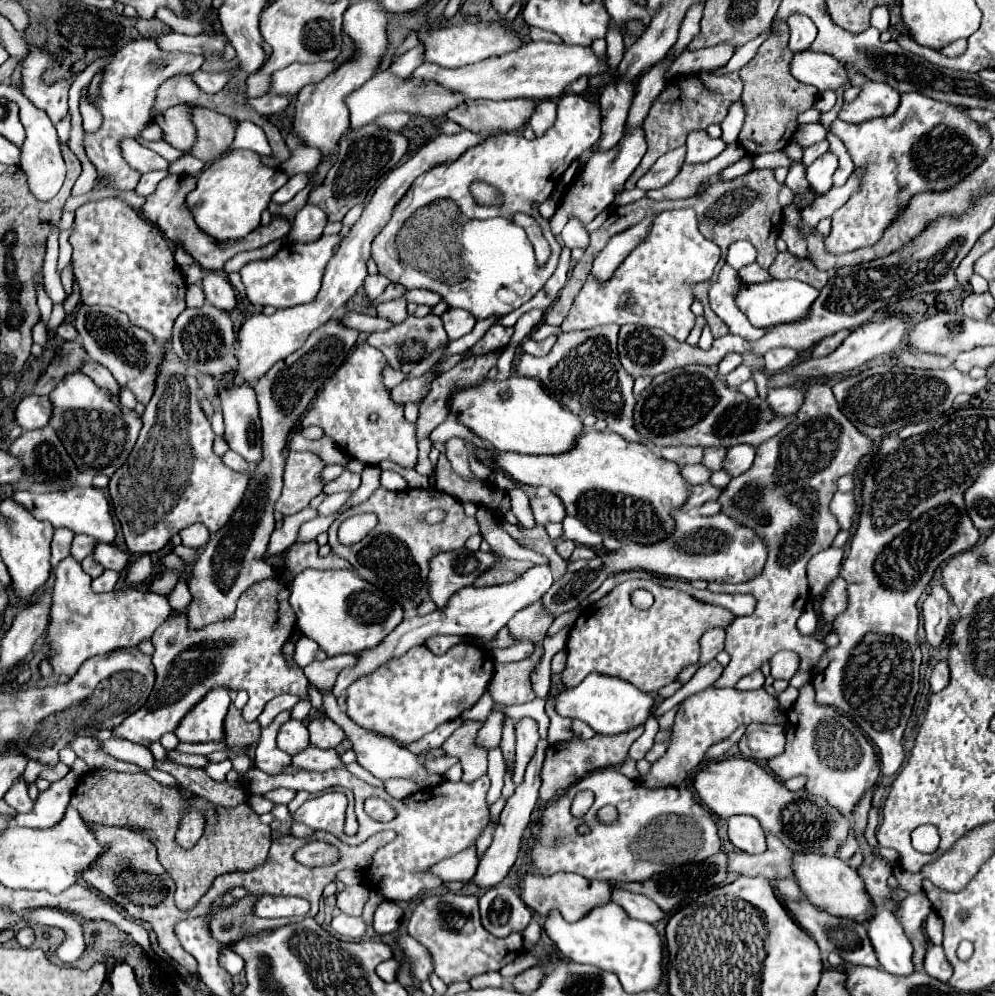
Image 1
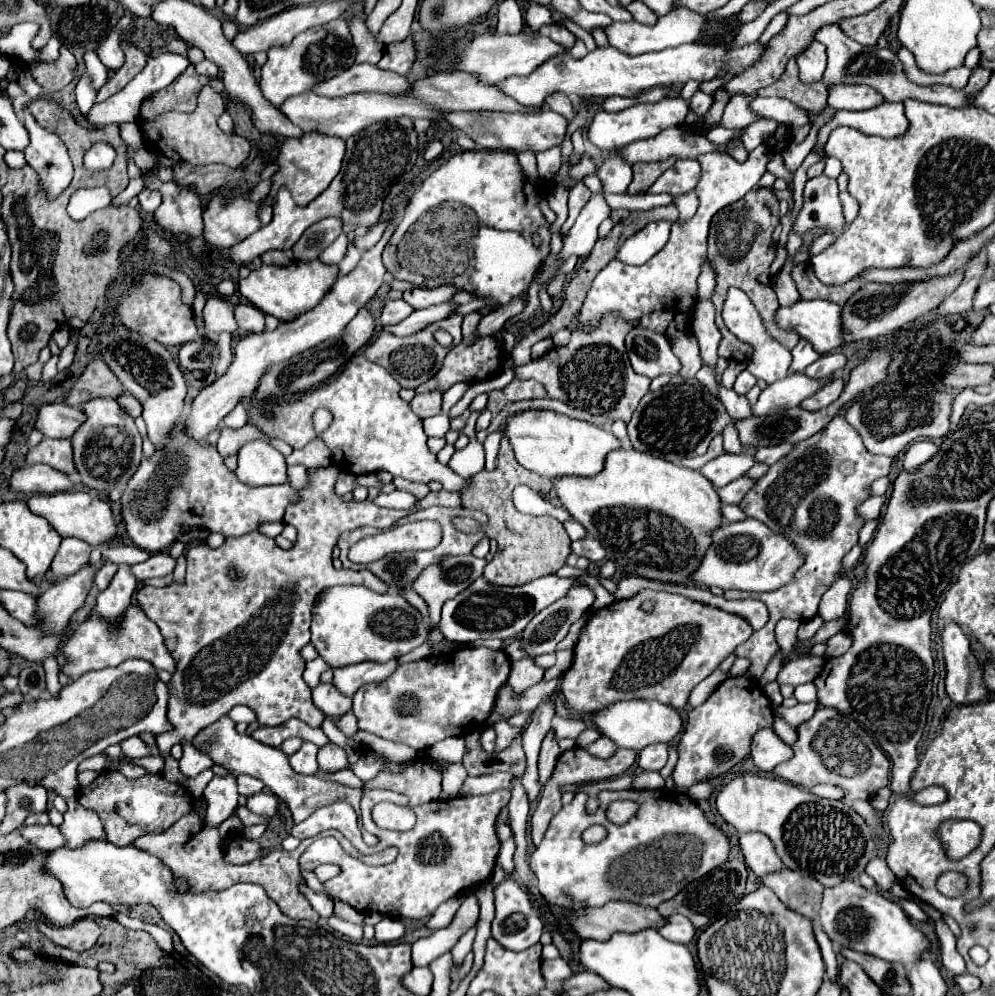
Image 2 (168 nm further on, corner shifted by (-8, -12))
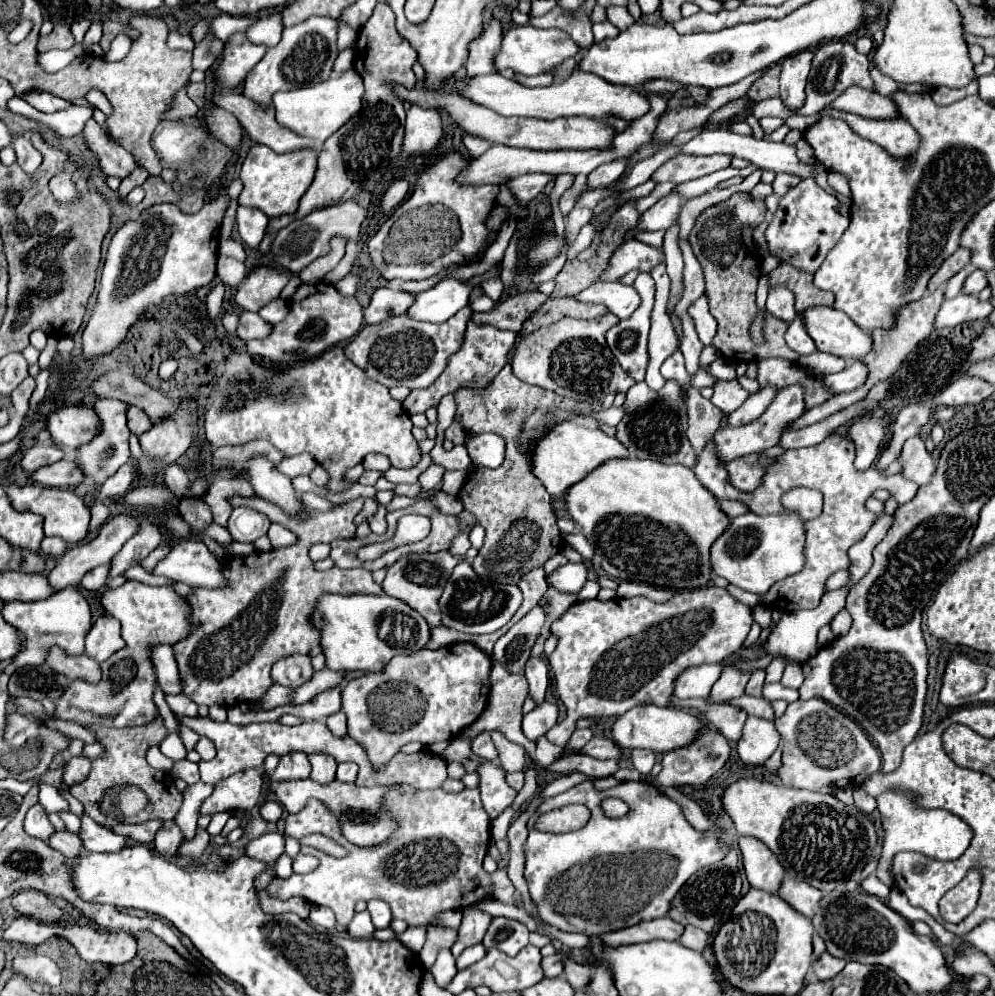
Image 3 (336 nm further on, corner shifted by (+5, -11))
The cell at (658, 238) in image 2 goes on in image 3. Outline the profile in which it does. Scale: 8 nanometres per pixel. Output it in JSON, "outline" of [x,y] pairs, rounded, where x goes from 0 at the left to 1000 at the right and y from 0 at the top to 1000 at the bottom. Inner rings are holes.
{"outline":[[[681,192],[671,194],[653,212],[649,212],[649,216],[643,218],[641,228],[635,234],[631,234],[629,240],[635,240],[639,236],[639,232],[643,232],[643,230],[657,232],[657,230],[671,230],[671,228],[679,226],[683,210],[685,210],[685,198],[681,196]]]}

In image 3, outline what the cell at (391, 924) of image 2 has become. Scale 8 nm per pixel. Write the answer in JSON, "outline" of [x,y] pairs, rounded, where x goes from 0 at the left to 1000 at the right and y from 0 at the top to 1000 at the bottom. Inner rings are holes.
{"outline":[[[364,915],[364,917],[358,917],[354,921],[354,925],[350,927],[350,939],[352,941],[362,941],[362,943],[368,943],[368,941],[374,941],[376,937],[376,929],[372,925],[372,917],[370,915]]]}

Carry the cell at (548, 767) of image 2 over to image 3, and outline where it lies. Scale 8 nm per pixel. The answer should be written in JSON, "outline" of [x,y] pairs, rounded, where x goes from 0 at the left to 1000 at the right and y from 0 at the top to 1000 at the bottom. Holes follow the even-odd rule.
{"outline":[[[547,704],[527,718],[525,734],[533,744],[539,744],[543,738],[547,738],[551,732],[559,728],[559,722],[561,722],[561,708]]]}

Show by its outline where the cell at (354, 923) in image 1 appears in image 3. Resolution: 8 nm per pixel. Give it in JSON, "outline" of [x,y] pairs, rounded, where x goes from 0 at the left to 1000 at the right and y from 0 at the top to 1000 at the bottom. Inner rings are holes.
{"outline":[[[314,909],[314,915],[312,915],[312,921],[310,923],[316,929],[322,929],[326,933],[336,933],[336,929],[338,929],[336,917],[330,911],[322,911],[322,909]]]}

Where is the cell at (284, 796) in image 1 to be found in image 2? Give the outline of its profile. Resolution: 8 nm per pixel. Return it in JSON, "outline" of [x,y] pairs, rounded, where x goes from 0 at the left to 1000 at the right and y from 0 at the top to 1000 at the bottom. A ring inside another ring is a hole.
{"outline":[[[258,795],[256,799],[248,801],[248,811],[262,819],[278,819],[280,817],[280,803],[274,797]]]}

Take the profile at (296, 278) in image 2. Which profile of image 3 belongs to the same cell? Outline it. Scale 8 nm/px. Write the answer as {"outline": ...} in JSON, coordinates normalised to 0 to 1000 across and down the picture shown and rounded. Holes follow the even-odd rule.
{"outline":[[[219,258],[219,278],[231,286],[231,288],[239,288],[243,284],[243,280],[247,278],[247,268],[245,264],[233,260],[233,258]]]}

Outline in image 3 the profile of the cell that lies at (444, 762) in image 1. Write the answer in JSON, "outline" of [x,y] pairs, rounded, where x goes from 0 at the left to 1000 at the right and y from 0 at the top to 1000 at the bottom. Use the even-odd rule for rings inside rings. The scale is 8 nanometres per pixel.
{"outline":[[[466,740],[456,742],[456,744],[450,748],[450,752],[446,754],[444,760],[446,760],[448,764],[460,764],[460,766],[464,766],[464,768],[468,770],[470,776],[476,776],[478,766],[484,764],[484,760],[480,760],[480,758],[474,756],[474,752],[472,752],[472,744],[466,742]]]}

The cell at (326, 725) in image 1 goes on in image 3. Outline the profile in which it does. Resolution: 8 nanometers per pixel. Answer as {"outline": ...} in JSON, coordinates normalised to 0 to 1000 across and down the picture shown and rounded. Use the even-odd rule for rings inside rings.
{"outline":[[[310,758],[310,762],[314,766],[314,784],[328,788],[338,782],[338,764],[332,758]]]}

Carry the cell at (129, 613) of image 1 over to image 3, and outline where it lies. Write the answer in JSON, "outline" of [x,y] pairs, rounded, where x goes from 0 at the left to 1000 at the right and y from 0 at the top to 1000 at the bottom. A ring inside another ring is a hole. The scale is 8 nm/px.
{"outline":[[[157,648],[153,652],[155,672],[159,680],[159,688],[167,698],[181,698],[185,688],[179,676],[179,666],[175,662],[175,654],[171,648]]]}

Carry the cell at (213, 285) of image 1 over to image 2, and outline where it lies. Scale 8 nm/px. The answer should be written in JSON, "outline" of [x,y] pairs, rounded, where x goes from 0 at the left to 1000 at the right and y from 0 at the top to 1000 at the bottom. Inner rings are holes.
{"outline":[[[236,305],[234,307],[236,321],[240,325],[240,331],[244,333],[264,333],[266,329],[266,317],[252,305]]]}

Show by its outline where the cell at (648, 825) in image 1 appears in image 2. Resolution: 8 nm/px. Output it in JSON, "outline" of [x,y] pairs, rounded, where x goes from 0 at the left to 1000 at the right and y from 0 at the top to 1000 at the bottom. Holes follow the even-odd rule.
{"outline":[[[664,791],[664,793],[628,793],[628,795],[602,795],[602,813],[596,819],[588,817],[588,795],[580,795],[576,805],[586,807],[586,811],[574,811],[574,807],[566,809],[564,815],[554,823],[544,847],[534,857],[534,873],[538,876],[542,888],[542,898],[552,906],[560,908],[564,912],[584,912],[584,910],[606,910],[612,904],[634,904],[642,906],[646,910],[660,910],[668,904],[674,904],[680,896],[684,896],[692,886],[709,880],[717,871],[731,865],[733,859],[733,843],[731,839],[711,823],[709,815],[703,811],[698,803],[694,803],[690,797],[684,797],[680,793]],[[618,803],[636,803],[642,807],[642,813],[634,819],[634,823],[626,829],[614,827],[608,819],[608,813]],[[604,827],[610,831],[610,841],[598,849],[590,849],[584,843],[584,837],[596,829]]]}

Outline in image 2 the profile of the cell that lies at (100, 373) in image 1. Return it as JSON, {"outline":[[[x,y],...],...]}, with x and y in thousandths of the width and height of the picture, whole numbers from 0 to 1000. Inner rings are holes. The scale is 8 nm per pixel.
{"outline":[[[122,396],[120,400],[118,400],[118,404],[120,404],[120,408],[122,408],[122,412],[124,414],[128,414],[132,420],[138,420],[138,418],[142,418],[142,406],[140,406],[140,402],[136,402],[132,396]]]}

